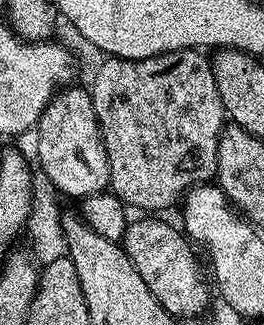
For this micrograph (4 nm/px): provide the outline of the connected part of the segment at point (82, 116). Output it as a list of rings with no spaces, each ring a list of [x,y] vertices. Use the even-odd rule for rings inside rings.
[[[74,84],[57,94],[47,104],[43,116],[37,122],[39,150],[36,165],[47,179],[66,198],[80,200],[100,194],[109,185],[109,165],[101,125],[95,112],[92,93],[80,84]]]

